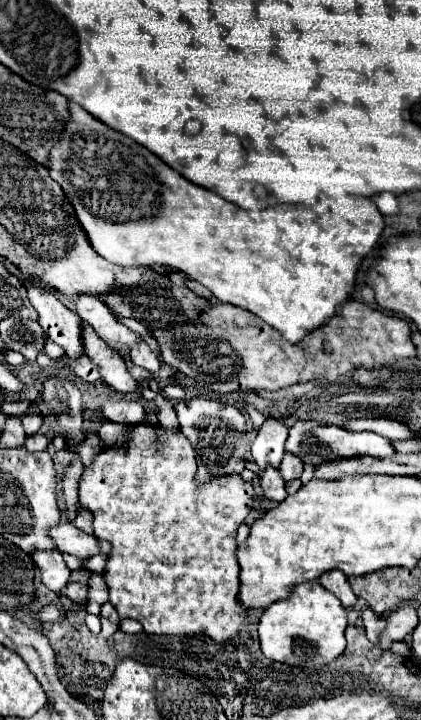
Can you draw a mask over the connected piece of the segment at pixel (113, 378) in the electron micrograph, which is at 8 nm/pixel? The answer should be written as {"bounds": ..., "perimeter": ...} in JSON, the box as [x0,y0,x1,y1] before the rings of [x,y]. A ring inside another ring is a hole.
{"bounds":[82,323,140,393],"perimeter":[[[84,323],[82,329],[84,329],[82,337],[86,339],[86,355],[98,365],[100,377],[104,379],[104,383],[108,383],[112,389],[116,389],[120,393],[138,393],[140,387],[128,373],[124,359],[114,349],[110,349],[94,333],[94,329],[90,325],[86,327],[86,323]]]}

